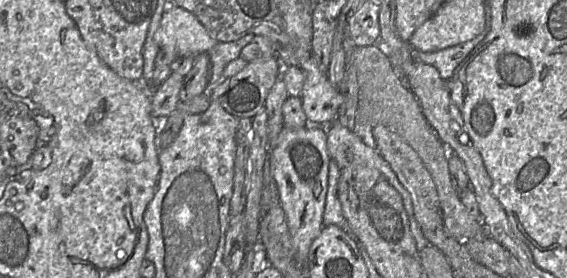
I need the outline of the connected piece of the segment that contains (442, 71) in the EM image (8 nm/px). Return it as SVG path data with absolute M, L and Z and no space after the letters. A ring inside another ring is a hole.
M483 30L478 36L459 45L451 46L434 52L415 50L415 57L435 67L441 78L450 81L456 67L465 60L469 53L486 37Z

